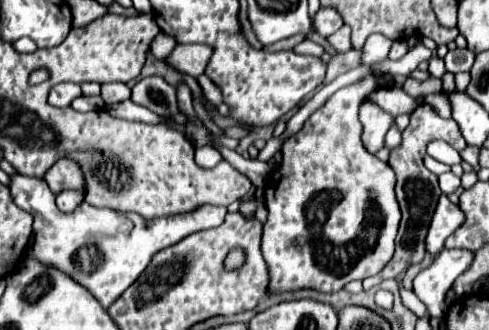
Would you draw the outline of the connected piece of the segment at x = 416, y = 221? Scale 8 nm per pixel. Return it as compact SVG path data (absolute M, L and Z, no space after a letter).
M420 105L412 113L408 127L402 131L400 147L390 149L390 161L388 161L390 167L396 171L396 177L398 177L396 199L398 199L400 209L402 209L402 221L400 221L398 237L396 237L396 253L394 253L392 261L378 275L364 281L364 289L370 289L370 287L374 287L374 285L378 285L386 279L394 279L400 271L408 269L410 265L420 263L422 257L424 257L424 251L426 251L424 249L424 239L426 239L426 233L428 233L428 225L430 225L430 219L434 215L438 197L442 195L442 191L438 187L438 177L424 167L426 145L434 139L448 141L459 152L467 147L467 143L462 139L462 133L458 131L458 125L454 123L454 119L442 119L428 105Z

